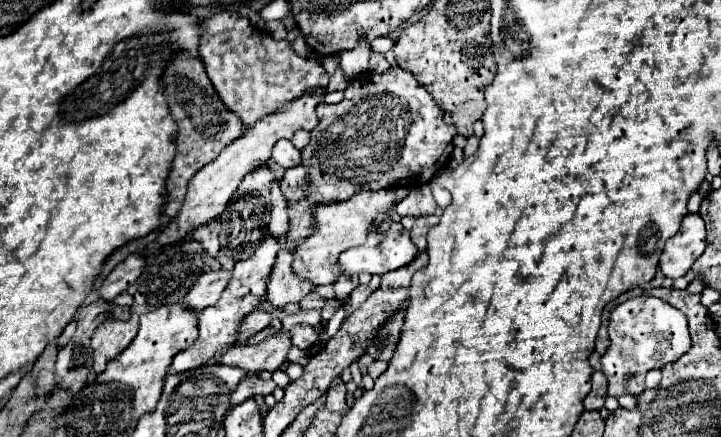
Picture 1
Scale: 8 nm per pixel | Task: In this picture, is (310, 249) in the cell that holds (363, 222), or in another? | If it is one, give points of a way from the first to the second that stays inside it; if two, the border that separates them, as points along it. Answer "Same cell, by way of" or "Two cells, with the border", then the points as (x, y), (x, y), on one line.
Same cell, by way of (336, 234)

